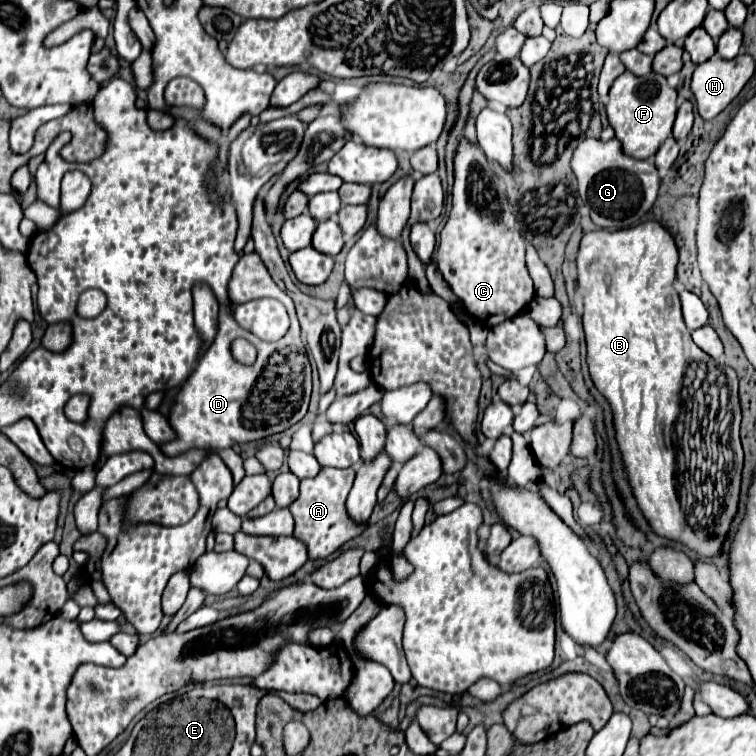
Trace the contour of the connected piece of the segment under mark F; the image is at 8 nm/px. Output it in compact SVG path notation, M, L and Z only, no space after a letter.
M628 70L614 80L610 88L610 102L606 106L616 138L622 142L624 152L634 158L652 158L658 152L660 144L672 134L676 110L676 90L668 86L662 74L650 72L648 76L634 76Z

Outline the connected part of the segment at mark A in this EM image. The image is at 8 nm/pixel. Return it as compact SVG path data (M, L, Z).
M322 468L318 476L304 478L300 482L300 496L290 504L290 512L294 516L296 528L294 536L308 544L310 558L326 558L334 550L338 550L346 540L360 536L368 524L354 524L346 510L346 498L354 482L354 468L338 470L338 468Z

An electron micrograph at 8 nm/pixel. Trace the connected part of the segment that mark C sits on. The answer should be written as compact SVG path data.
M462 142L454 160L452 210L440 232L436 266L464 310L486 328L518 316L534 298L532 278L524 262L524 238L492 170L492 162L478 146Z

